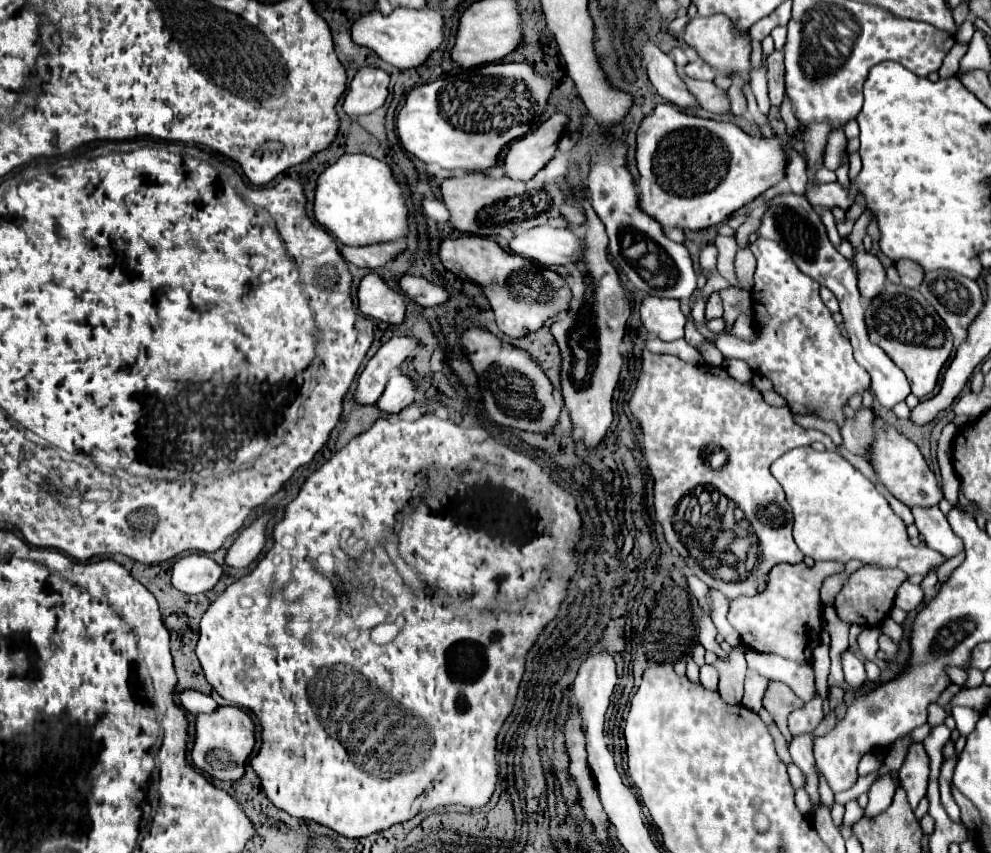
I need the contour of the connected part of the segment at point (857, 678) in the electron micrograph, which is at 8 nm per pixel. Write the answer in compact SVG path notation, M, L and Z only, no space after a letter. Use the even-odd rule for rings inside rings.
M846 649L844 655L842 655L842 669L844 669L844 677L846 677L846 681L848 681L850 685L858 687L858 685L862 685L862 683L866 681L866 669L864 669L864 665L850 653L850 649Z

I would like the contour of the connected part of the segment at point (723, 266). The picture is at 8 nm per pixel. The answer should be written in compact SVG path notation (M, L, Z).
M718 235L714 243L718 247L718 273L730 283L730 287L734 287L734 283L738 283L736 271L734 271L734 257L736 257L736 251L738 251L736 239Z

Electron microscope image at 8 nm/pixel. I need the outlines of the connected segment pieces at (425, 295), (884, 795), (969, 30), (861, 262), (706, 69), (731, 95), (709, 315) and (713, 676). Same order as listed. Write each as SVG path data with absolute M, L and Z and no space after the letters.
M404 275L400 279L400 289L420 307L438 307L450 299L450 293L442 285L434 285L418 275Z
M884 773L868 791L868 807L864 809L866 815L878 815L882 811L886 811L890 807L890 801L896 793L896 789L900 787L900 781L896 777L892 777L892 773Z
M968 17L968 19L964 21L964 25L958 29L958 33L956 33L956 43L970 43L970 41L972 41L972 35L974 35L972 19L974 19L974 17Z
M862 247L856 253L854 263L856 263L856 269L858 269L858 289L860 289L860 295L866 301L872 301L884 289L886 269L878 261L878 257L874 257L872 253L866 253Z
M696 59L694 63L688 63L684 67L684 73L692 79L702 79L702 81L712 81L714 79L714 69L704 61L704 59Z
M731 86L726 91L726 95L730 99L731 111L734 115L739 116L747 109L746 97L741 86Z
M712 293L710 299L708 299L708 305L706 305L706 315L704 315L704 321L712 321L712 319L718 319L722 317L724 309L722 309L722 301L718 297L718 293Z
M704 665L700 669L700 683L706 689L716 689L718 687L718 671L712 665Z

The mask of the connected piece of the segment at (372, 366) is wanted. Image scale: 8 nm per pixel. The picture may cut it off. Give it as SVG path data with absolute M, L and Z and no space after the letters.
M392 337L386 341L360 373L356 401L362 405L376 403L384 393L390 371L400 367L418 349L418 345L420 341L416 337Z

